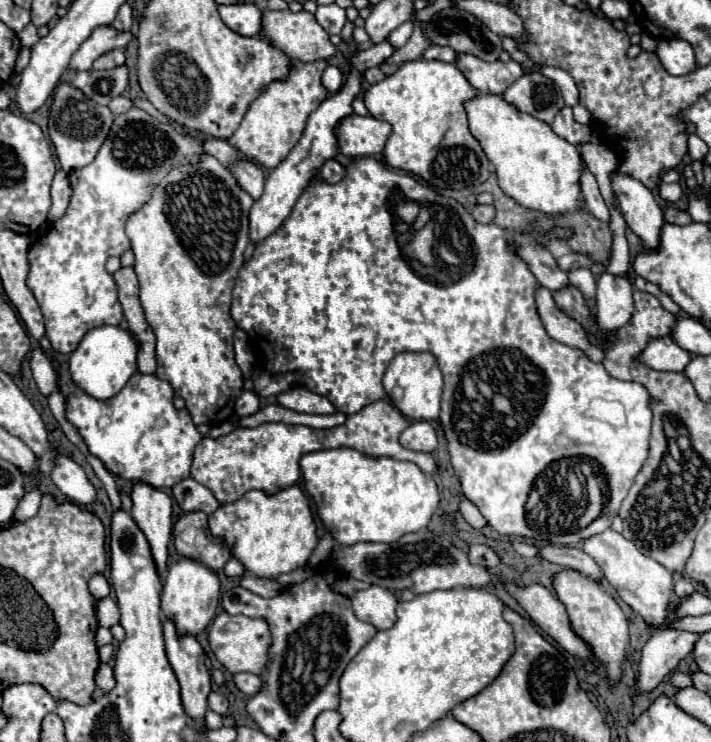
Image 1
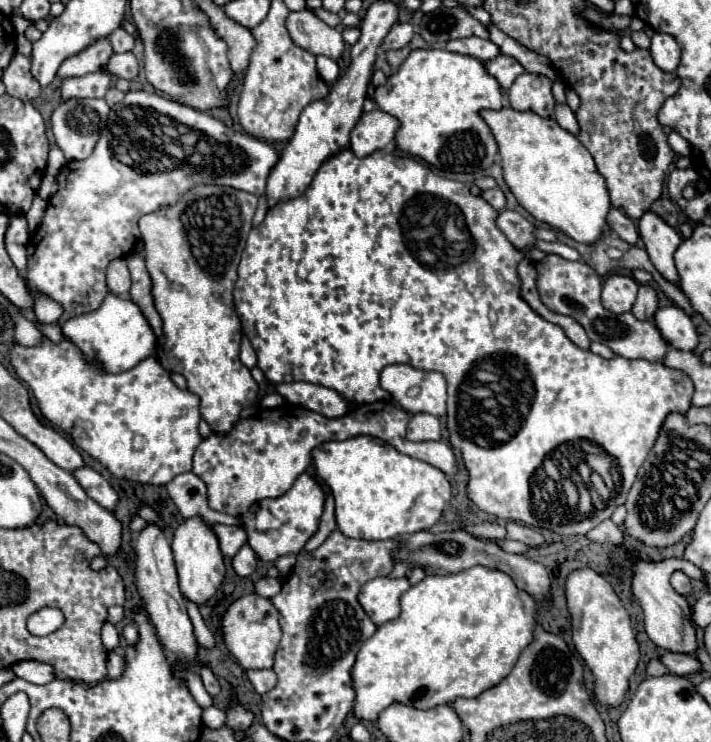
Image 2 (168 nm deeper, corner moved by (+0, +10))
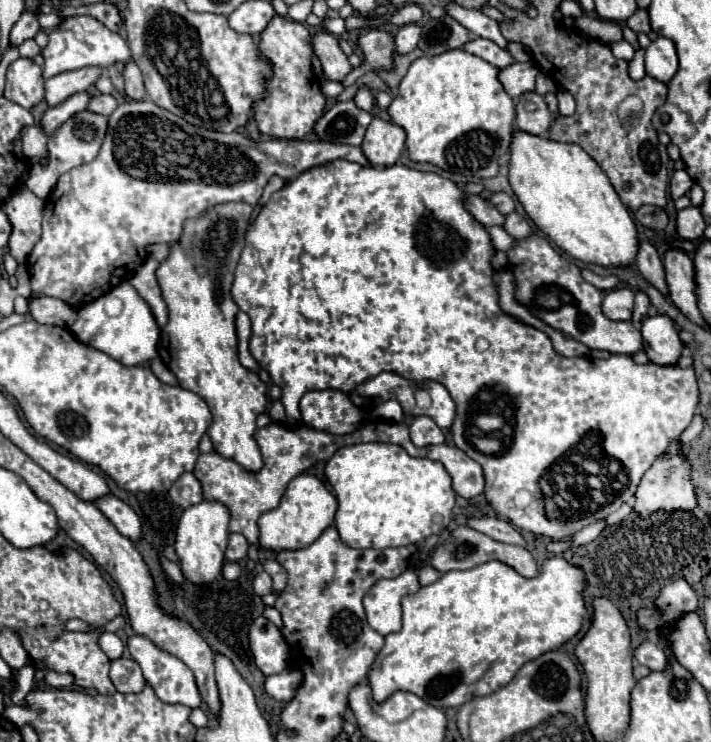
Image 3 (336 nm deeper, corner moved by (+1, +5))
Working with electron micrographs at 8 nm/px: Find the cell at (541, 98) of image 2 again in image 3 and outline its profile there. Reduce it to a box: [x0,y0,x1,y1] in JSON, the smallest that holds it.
[516,92,554,136]

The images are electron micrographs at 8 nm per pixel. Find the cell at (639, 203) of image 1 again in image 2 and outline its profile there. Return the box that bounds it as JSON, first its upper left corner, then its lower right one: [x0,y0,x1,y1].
[637,209,681,285]

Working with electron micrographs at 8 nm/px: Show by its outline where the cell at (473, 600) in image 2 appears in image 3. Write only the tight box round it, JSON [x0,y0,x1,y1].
[368,556,588,708]

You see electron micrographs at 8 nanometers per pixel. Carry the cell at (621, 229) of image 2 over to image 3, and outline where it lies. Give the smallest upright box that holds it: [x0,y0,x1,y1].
[636,242,668,296]

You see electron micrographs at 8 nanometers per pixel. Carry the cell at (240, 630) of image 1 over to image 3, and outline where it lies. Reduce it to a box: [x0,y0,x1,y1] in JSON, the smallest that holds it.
[250,616,290,674]

